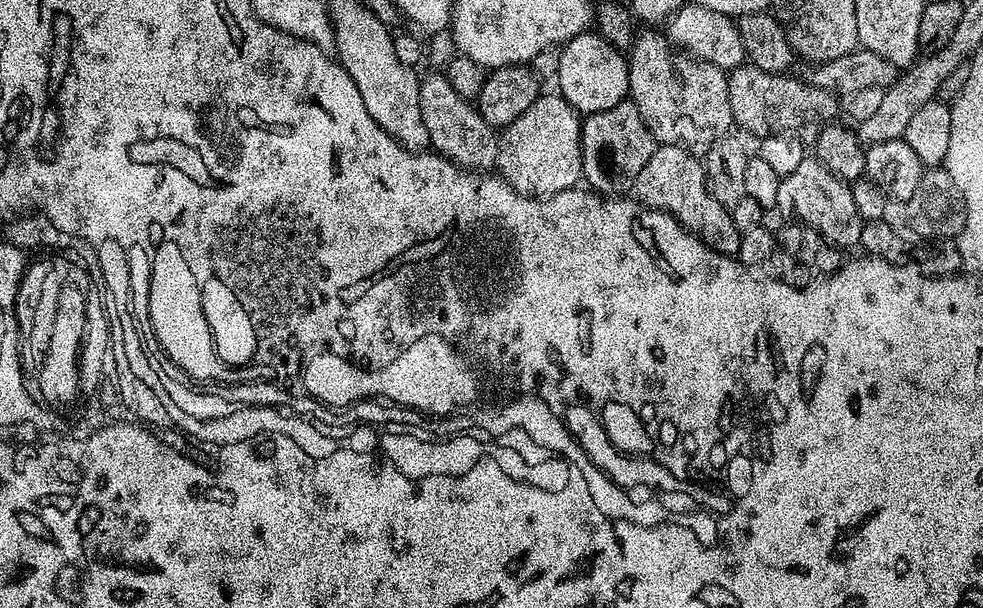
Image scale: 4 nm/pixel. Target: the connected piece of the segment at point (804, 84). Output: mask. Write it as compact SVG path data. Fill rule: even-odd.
M745 62L740 67L733 68L728 72L728 89L730 90L730 110L732 111L733 121L739 127L741 124L746 131L753 132L756 138L777 134L815 138L820 135L823 128L837 119L837 97L829 89L814 86L807 79L795 80L792 74L777 74L767 72L761 68L755 68L751 62Z

